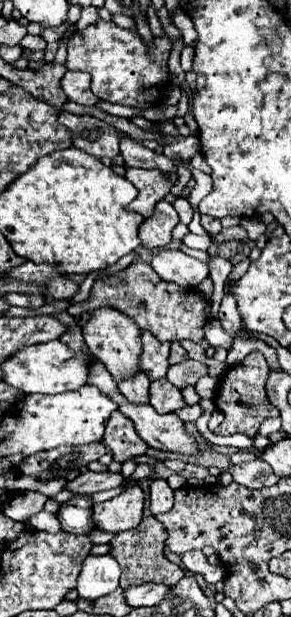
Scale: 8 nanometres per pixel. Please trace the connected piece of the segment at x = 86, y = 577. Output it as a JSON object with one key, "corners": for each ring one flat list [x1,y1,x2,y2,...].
{"corners":[[111,554,105,556,89,556,83,562,79,572,77,592,85,600,95,600,99,596,107,596,119,588,121,568]]}

